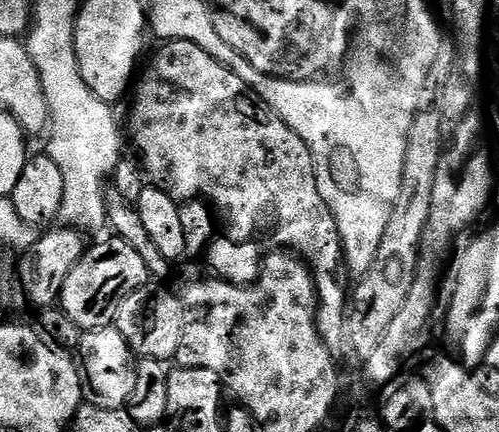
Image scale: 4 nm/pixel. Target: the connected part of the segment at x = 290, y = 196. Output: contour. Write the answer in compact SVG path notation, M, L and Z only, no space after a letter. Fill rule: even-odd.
M178 39L166 42L162 47L165 48L150 61L145 76L143 76L144 71L140 76L140 79L142 78L141 84L139 84L139 79L131 95L133 104L129 107L127 139L128 142L129 139L133 142L133 147L137 150L138 157L136 156L136 158L139 160L144 178L152 186L162 187L164 191L168 191L172 199L178 201L203 199L206 203L213 204L214 207L224 212L227 219L227 214L229 214L228 222L232 226L247 229L247 233L251 233L258 240L266 241L265 239L270 239L274 248L292 251L294 255L304 259L309 264L309 270L312 271L313 280L317 286L317 328L323 337L323 341L329 346L329 350L334 353L340 352L340 347L344 348L347 343L347 312L351 306L351 295L347 287L345 291L345 275L347 276L345 250L341 247L341 234L337 231L335 217L331 213L327 201L323 201L323 193L319 193L317 167L313 163L313 155L309 152L309 147L271 108L265 105L265 102L247 85L247 81L235 77L235 73L231 73L231 69L227 69L227 65L215 61L215 57L211 57L211 53L199 49L199 45L195 45L191 41L179 41Z

